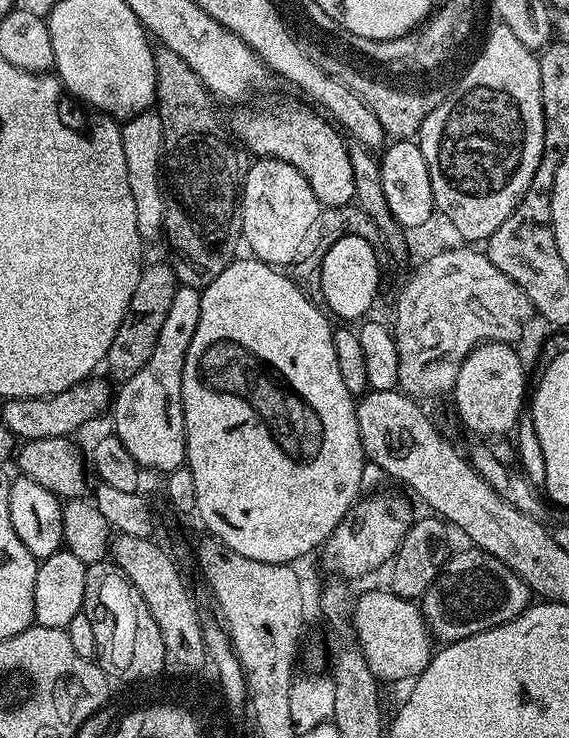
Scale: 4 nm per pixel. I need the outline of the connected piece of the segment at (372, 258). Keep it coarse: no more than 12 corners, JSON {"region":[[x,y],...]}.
{"region":[[340,236],[319,259],[328,312],[367,317],[380,260],[364,236]]}

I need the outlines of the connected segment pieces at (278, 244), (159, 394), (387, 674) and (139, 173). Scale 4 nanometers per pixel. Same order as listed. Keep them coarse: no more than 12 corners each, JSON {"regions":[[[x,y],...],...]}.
{"regions":[[[294,166],[244,173],[238,228],[263,264],[301,255],[322,205]],[[177,287],[146,366],[119,385],[114,435],[141,469],[188,455],[182,370],[201,289]],[[355,597],[350,628],[380,682],[415,681],[434,655],[416,600]],[[149,110],[120,128],[139,236],[164,226],[164,131]]]}

